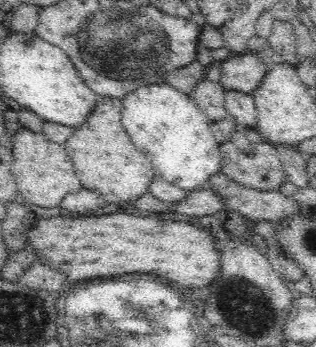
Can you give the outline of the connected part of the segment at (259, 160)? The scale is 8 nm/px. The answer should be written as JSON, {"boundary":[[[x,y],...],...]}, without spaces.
{"boundary":[[[227,141],[220,147],[223,154],[221,172],[229,179],[260,191],[280,189],[285,172],[274,145],[263,141],[238,148]]]}

